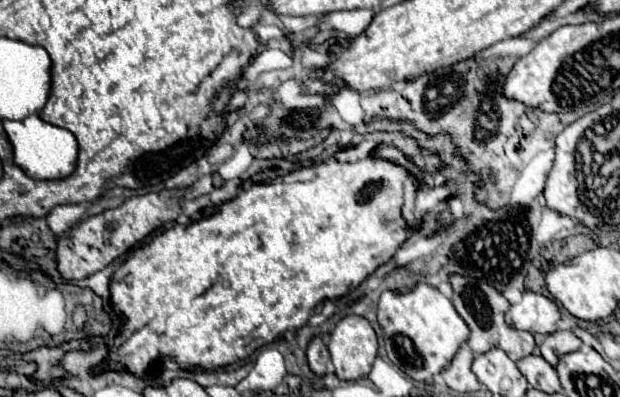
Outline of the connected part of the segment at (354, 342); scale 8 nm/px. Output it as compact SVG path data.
M345 316L331 332L329 354L341 380L367 376L377 356L375 330L361 316Z

